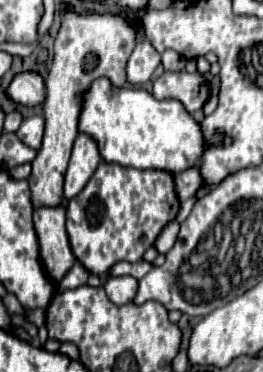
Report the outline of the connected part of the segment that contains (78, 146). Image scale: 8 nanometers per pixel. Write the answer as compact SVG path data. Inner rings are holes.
M79 134L73 144L73 154L65 174L65 200L77 196L101 162L99 146L89 134Z

